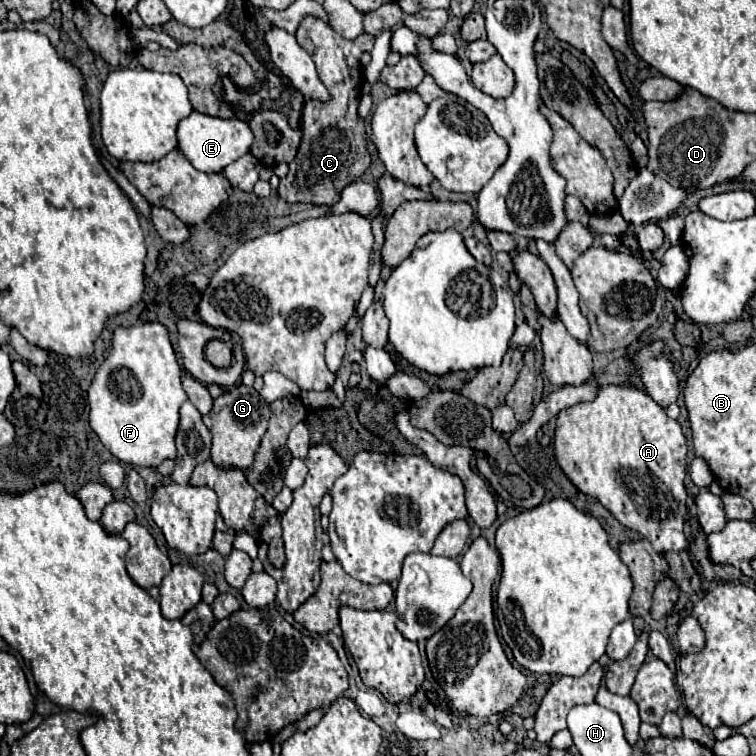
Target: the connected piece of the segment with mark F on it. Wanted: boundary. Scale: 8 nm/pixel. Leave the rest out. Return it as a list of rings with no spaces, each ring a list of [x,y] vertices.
[[[143,323],[133,327],[119,327],[113,333],[113,351],[99,367],[89,389],[89,423],[101,443],[123,463],[137,467],[159,467],[165,459],[175,459],[175,435],[179,427],[179,407],[187,401],[181,387],[181,367],[171,347],[165,325]]]

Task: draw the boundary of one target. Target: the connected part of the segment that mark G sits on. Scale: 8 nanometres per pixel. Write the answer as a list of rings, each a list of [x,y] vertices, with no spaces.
[[[235,385],[225,391],[221,397],[215,399],[211,413],[203,417],[205,425],[213,433],[213,447],[211,447],[211,461],[221,469],[241,469],[245,471],[253,463],[253,455],[261,443],[261,437],[267,431],[269,421],[269,403],[247,385]]]

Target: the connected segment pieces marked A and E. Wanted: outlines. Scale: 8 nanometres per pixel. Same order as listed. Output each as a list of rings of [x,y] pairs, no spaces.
[[[631,383],[599,385],[593,401],[559,411],[553,447],[571,483],[581,493],[599,499],[621,525],[649,539],[657,553],[687,549],[683,535],[687,441],[681,425],[667,417],[645,391]]]
[[[193,111],[189,117],[181,119],[177,129],[179,149],[185,153],[185,157],[191,161],[191,165],[203,173],[217,173],[223,171],[231,161],[237,161],[241,155],[249,153],[249,147],[253,143],[253,131],[247,125],[245,119],[221,119],[211,117],[199,111]]]

